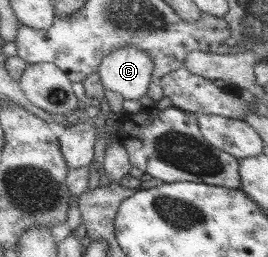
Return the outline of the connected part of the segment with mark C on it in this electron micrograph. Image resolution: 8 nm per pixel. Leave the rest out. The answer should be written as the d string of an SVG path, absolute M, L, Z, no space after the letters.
M124 45L106 55L97 72L104 89L118 93L124 100L138 101L147 95L154 63L142 49Z

